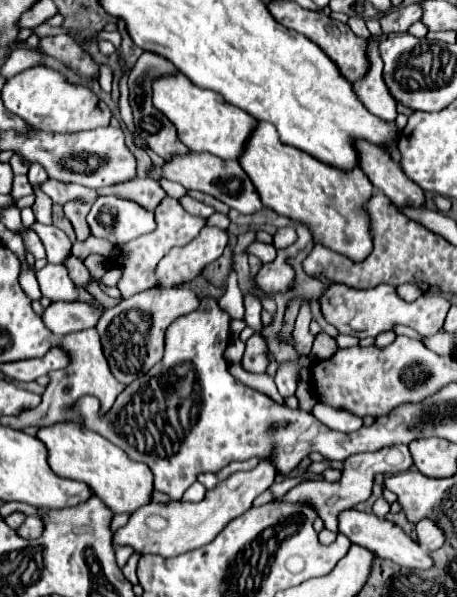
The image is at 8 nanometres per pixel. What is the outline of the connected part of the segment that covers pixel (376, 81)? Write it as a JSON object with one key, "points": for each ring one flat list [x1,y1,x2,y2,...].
{"points":[[369,41,369,63,369,73,361,81,353,83,355,91,371,113,383,117,385,121,395,121,397,101,393,99,383,81,383,61,377,53,377,43,373,41]]}

